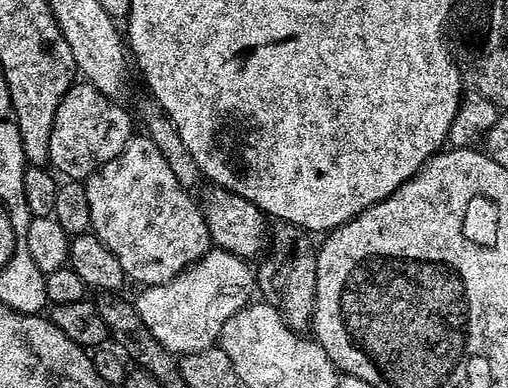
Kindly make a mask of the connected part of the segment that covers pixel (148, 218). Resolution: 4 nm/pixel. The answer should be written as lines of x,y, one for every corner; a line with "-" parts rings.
135,135
112,162
108,162
94,172
85,181
88,194
88,210
90,211
90,226
93,235
114,255
116,262
120,262
125,279
135,280
138,286
153,284
167,284
174,280
191,264
203,259
211,251
212,241
208,234
206,219
202,216
199,201
191,193
176,182
176,174
164,162
164,154
156,150
149,135

